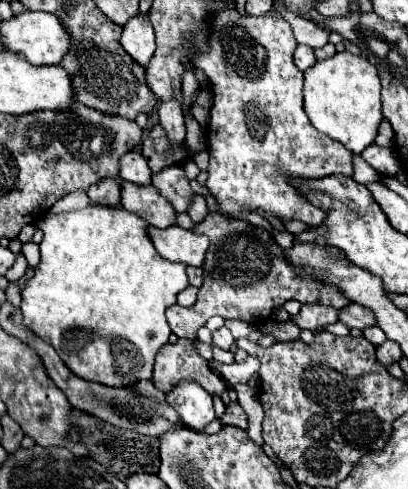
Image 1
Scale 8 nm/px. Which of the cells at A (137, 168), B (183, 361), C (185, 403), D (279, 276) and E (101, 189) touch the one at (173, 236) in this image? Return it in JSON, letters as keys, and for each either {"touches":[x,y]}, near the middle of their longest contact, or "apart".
{"A":"apart","B":"apart","C":"apart","D":{"touches":[208,244]},"E":"apart"}

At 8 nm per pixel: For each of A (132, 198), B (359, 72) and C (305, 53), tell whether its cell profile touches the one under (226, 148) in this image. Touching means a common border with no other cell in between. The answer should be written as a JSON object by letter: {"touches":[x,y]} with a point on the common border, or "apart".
{"A":"apart","B":{"touches":[314,126]},"C":{"touches":[294,62]}}

